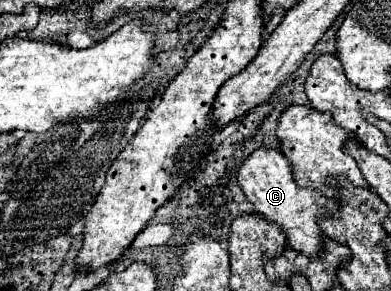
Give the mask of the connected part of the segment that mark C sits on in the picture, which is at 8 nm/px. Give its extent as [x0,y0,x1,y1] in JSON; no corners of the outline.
[237,147,337,257]

